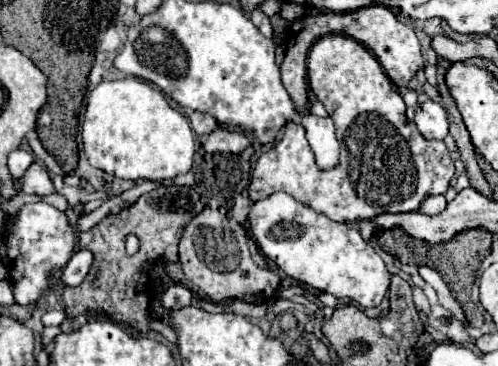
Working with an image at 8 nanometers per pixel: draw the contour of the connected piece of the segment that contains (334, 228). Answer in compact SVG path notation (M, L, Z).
M286 192L270 194L270 198L254 202L248 222L250 232L254 230L252 238L256 238L262 254L284 274L320 292L334 294L336 298L350 298L364 308L380 306L390 284L390 272L354 226L334 222L328 216L302 206L302 202Z

